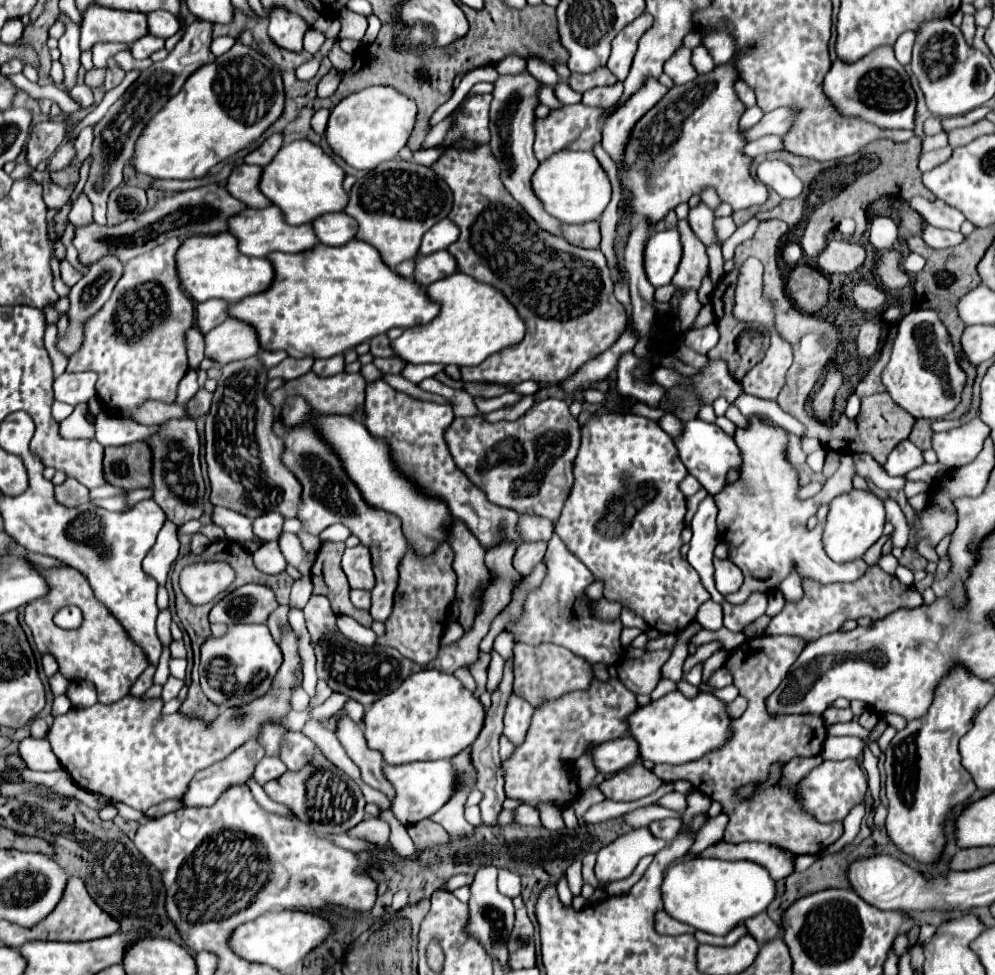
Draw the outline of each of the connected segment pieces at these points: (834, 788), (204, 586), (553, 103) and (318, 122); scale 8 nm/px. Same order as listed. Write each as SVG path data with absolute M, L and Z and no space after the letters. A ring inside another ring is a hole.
M824 760L796 784L796 802L804 812L812 814L818 822L842 822L856 804L864 802L866 790L868 780L856 760L842 762Z
M199 562L186 566L180 573L180 586L188 602L202 606L212 602L236 578L228 562Z
M542 86L542 88L538 90L538 98L540 98L540 102L546 104L548 108L560 108L560 106L562 106L562 104L556 100L554 90L552 90L550 86Z
M322 108L322 110L318 110L318 112L314 114L314 118L312 118L312 128L314 128L314 132L324 134L326 124L328 124L328 116L330 116L330 110L326 110L326 108Z

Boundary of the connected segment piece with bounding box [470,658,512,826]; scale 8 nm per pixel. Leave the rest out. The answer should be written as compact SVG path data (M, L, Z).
M512 658L506 660L504 664L504 676L500 680L500 686L492 692L492 706L486 712L486 722L484 728L478 736L478 740L472 744L472 766L476 770L476 788L482 792L482 800L480 800L480 810L482 810L482 822L486 822L488 826L496 824L496 814L502 808L504 802L504 778L502 778L502 768L500 768L500 756L498 756L498 738L502 734L502 716L504 716L504 708L508 702L508 696L512 694Z

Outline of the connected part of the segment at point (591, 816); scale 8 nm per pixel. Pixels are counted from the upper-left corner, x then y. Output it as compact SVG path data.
M664 782L658 792L642 798L642 800L636 800L636 802L614 802L614 800L604 800L600 804L594 804L588 812L586 812L586 822L590 824L600 824L600 822L606 822L606 820L612 820L612 818L618 818L622 816L624 812L630 812L630 810L636 810L640 806L646 806L646 804L654 804L658 798L662 798L662 794L668 794L672 792L674 786L670 782Z

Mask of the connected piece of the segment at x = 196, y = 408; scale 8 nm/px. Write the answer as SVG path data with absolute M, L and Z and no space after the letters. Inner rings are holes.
M200 388L200 392L196 394L196 398L188 404L188 412L192 418L198 418L200 414L206 414L210 410L210 400L212 400L212 394L204 388Z

